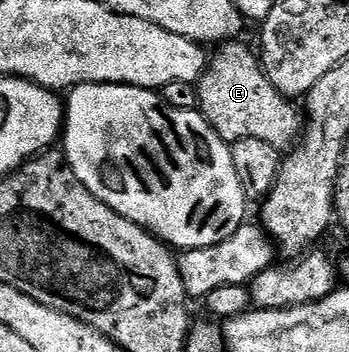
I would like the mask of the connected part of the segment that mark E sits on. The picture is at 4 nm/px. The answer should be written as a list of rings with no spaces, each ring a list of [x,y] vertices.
[[[228,41],[219,48],[217,55],[211,56],[200,78],[198,90],[200,102],[198,110],[205,121],[231,145],[238,141],[253,139],[266,141],[282,153],[291,152],[301,138],[305,120],[295,102],[287,99],[266,77],[259,54],[252,51],[244,41]]]

